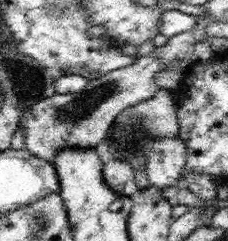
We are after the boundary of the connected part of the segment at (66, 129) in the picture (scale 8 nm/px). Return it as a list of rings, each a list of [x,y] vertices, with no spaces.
[[[198,18],[195,31],[173,36],[166,45],[158,48],[155,55],[138,58],[138,62],[132,66],[108,72],[106,76],[87,83],[84,90],[68,94],[54,93],[26,109],[17,122],[17,127],[24,134],[26,150],[43,161],[54,163],[62,152],[94,149],[107,138],[114,118],[124,107],[150,98],[160,88],[154,76],[160,71],[162,60],[191,60],[195,44],[205,38],[202,26],[204,21]]]

